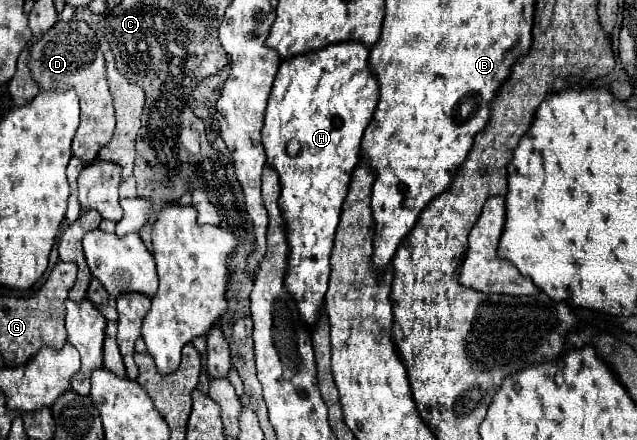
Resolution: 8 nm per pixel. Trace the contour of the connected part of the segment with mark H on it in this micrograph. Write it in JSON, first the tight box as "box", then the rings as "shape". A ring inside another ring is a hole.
{"box":[263,42,379,326],"shape":[[[339,42],[323,50],[287,58],[285,62],[281,62],[269,94],[263,126],[263,146],[267,152],[267,164],[271,164],[279,172],[281,180],[279,206],[287,222],[285,232],[289,242],[289,270],[285,276],[285,288],[295,298],[301,318],[307,326],[313,326],[313,322],[317,322],[319,308],[323,306],[329,282],[329,256],[341,216],[341,206],[351,182],[351,174],[359,162],[363,132],[367,128],[367,122],[371,122],[373,118],[377,102],[379,82],[369,70],[369,48],[361,46],[359,42]],[[291,138],[301,142],[301,152],[295,158],[285,152],[285,146]]]}

